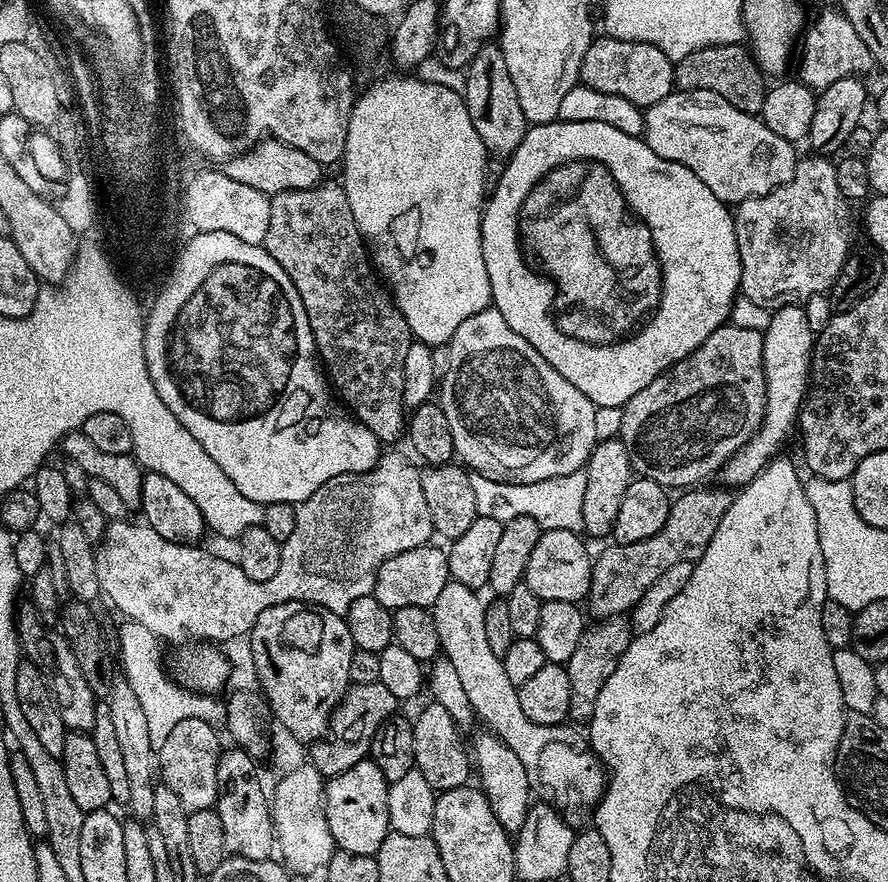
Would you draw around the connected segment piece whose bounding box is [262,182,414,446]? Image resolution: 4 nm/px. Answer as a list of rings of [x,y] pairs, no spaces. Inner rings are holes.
[[[321,182],[310,190],[286,190],[271,197],[271,202],[270,226],[262,247],[282,270],[286,270],[290,282],[294,282],[298,290],[298,298],[302,298],[327,379],[353,417],[365,424],[381,445],[392,446],[388,444],[394,443],[399,436],[401,439],[406,432],[402,366],[406,366],[406,350],[410,350],[414,337],[391,291],[374,271],[365,237],[354,222],[354,210],[350,210],[350,198],[346,198],[343,183]]]

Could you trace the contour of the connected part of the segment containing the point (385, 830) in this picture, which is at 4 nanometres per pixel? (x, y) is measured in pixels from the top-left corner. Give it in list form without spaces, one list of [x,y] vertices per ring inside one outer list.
[[[371,758],[331,777],[324,786],[324,809],[337,849],[350,854],[375,856],[389,834],[388,779]]]

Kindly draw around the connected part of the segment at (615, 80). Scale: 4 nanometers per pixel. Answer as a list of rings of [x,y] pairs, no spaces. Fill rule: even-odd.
[[[600,34],[582,58],[579,83],[590,86],[590,90],[602,90],[602,94],[618,94],[618,98],[626,98],[646,110],[674,91],[674,62],[666,58],[658,46],[646,42],[622,42],[622,38]]]

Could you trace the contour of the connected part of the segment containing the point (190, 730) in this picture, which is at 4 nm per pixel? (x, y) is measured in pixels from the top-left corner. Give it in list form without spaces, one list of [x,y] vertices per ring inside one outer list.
[[[186,718],[186,722],[178,722],[174,730],[166,737],[166,743],[158,750],[158,776],[162,783],[170,790],[174,790],[174,795],[182,801],[182,806],[186,811],[206,810],[216,803],[218,794],[218,762],[222,745],[218,737],[217,729],[211,728],[202,718]]]

